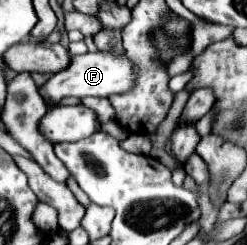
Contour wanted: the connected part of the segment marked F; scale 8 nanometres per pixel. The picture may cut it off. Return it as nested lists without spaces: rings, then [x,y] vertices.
[[[95,51],[95,53],[85,53],[85,55],[73,57],[63,71],[51,75],[39,87],[39,93],[53,107],[65,97],[77,97],[77,99],[81,99],[81,97],[111,97],[113,93],[129,91],[133,87],[133,83],[135,83],[133,63],[125,55]]]

